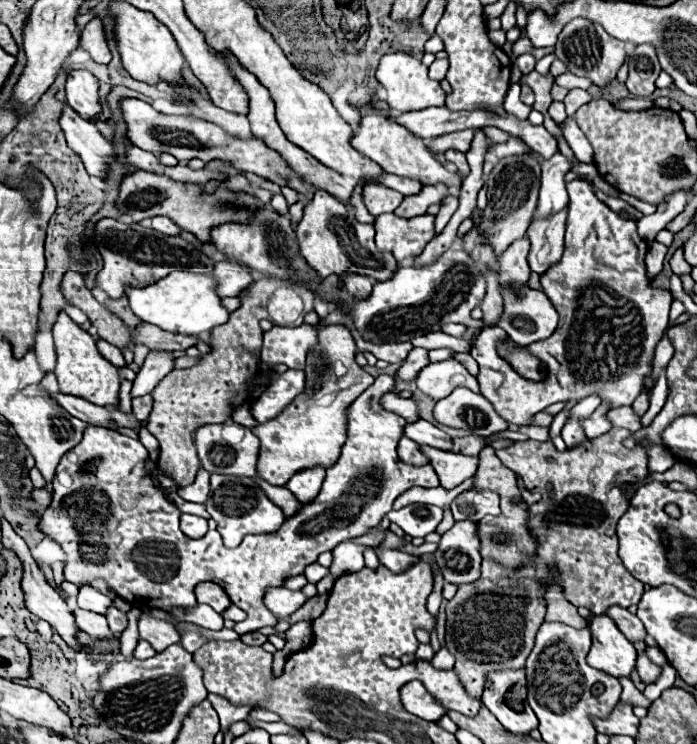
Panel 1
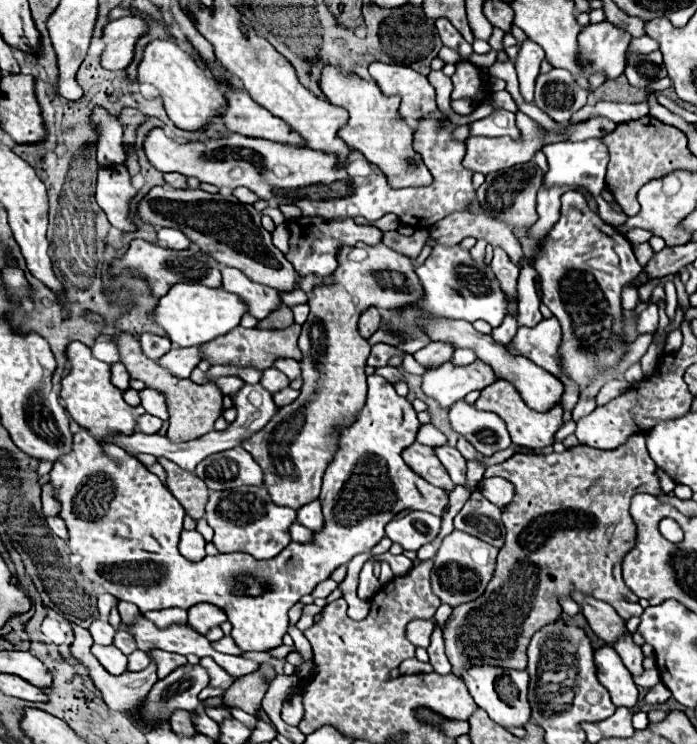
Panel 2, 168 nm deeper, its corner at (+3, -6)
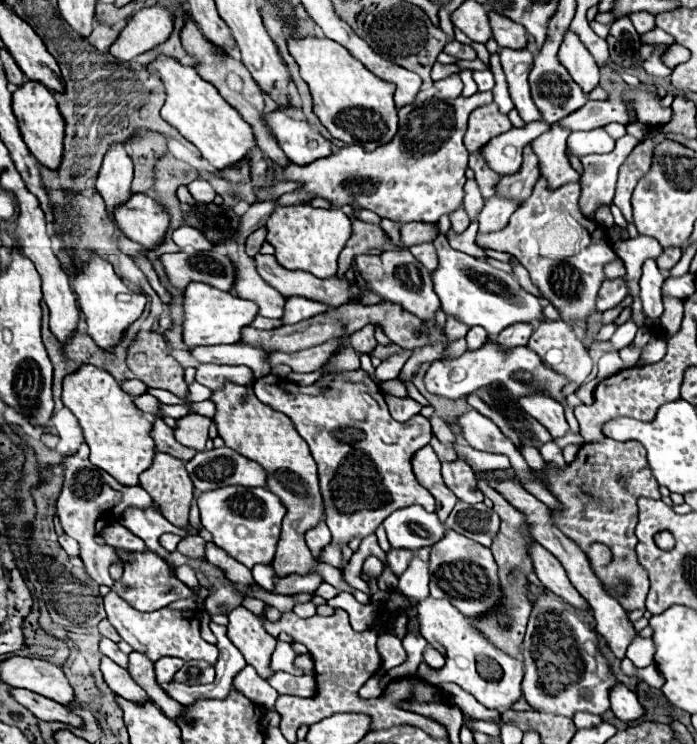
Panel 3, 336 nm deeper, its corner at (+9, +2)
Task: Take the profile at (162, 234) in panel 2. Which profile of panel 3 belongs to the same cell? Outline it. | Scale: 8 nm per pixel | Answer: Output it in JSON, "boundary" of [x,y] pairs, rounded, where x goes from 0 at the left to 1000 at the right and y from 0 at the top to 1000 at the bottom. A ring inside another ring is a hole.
{"boundary":[[[260,304],[248,312],[248,325],[260,333],[260,336],[283,336],[283,339],[294,339],[294,336],[306,336],[311,328],[306,328],[303,323],[294,320],[294,315],[277,304]]]}

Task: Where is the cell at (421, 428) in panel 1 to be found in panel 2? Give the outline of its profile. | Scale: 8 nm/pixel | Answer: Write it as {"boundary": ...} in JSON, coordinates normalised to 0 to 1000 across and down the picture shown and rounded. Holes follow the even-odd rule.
{"boundary":[[[621,599],[624,613],[633,618],[633,624],[641,629],[647,645],[653,651],[667,651],[667,634],[670,634],[670,618],[659,610],[656,602],[647,599]]]}

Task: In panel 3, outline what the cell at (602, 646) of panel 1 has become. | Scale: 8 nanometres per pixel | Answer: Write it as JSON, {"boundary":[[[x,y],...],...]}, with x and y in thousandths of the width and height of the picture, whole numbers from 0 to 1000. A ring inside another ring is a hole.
{"boundary":[[[885,919],[877,927],[877,935],[874,938],[877,938],[877,954],[879,954],[879,960],[891,970],[897,970],[897,973],[917,968],[925,960],[917,938],[897,919]]]}

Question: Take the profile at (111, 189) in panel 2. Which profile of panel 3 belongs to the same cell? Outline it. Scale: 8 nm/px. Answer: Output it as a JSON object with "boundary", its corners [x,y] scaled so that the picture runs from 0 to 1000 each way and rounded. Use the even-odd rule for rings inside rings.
{"boundary":[[[191,261],[176,280],[168,280],[165,296],[171,306],[211,336],[222,336],[237,323],[242,306],[240,280],[211,261]]]}

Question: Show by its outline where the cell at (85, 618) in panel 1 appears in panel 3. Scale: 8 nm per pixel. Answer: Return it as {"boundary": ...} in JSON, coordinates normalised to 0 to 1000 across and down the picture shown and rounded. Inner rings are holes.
{"boundary":[[[154,882],[145,884],[145,903],[148,903],[154,922],[168,935],[174,935],[185,944],[194,944],[194,946],[214,944],[214,935],[208,933],[208,927],[185,909],[185,903],[176,903],[176,898],[171,898],[162,887],[154,887]]]}

